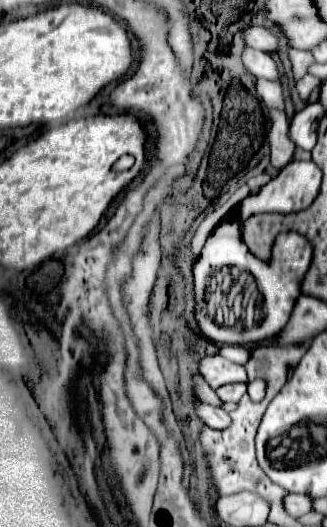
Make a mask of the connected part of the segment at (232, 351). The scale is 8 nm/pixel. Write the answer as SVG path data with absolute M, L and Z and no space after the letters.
M222 345L220 347L220 355L224 355L226 359L234 361L234 363L246 363L250 359L250 355L254 353L256 347L248 349L248 347L240 347L240 345Z

